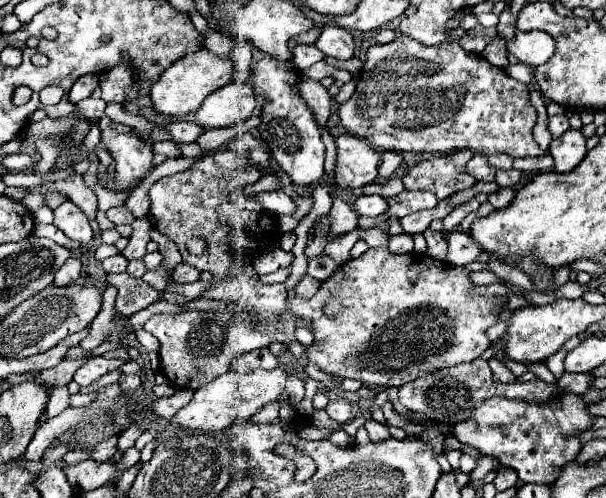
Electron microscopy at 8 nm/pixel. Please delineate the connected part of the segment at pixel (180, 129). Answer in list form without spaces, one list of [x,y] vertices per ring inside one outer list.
[[[184,120],[184,122],[172,122],[166,126],[166,132],[170,134],[174,144],[190,144],[196,142],[196,138],[204,132],[198,124]]]

